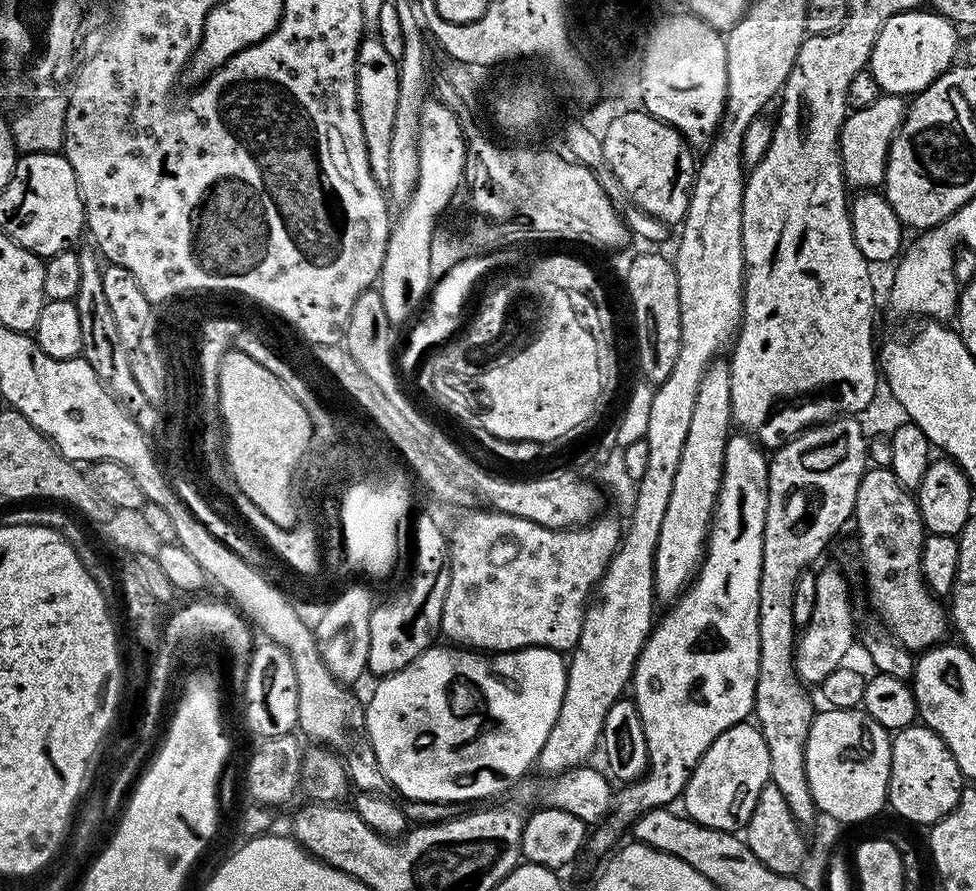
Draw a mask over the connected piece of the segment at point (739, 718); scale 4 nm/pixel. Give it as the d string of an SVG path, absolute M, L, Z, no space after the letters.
M729 435L720 493L716 499L704 562L687 591L665 611L669 612L661 620L659 617L632 671L630 692L636 701L636 709L642 718L646 734L648 770L639 780L629 783L625 792L620 792L617 796L615 793L608 815L587 833L587 854L589 852L592 856L607 857L617 847L616 839L623 832L627 833L646 809L675 805L675 800L677 803L684 795L684 787L692 776L694 766L700 761L702 754L710 750L714 738L730 730L730 726L745 723L753 715L756 707L756 683L760 673L758 594L768 505L768 461L765 449L751 436Z

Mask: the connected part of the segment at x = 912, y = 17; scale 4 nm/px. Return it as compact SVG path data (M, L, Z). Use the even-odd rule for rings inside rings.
M916 10L894 14L894 18L882 26L878 42L874 42L867 71L872 73L874 82L878 82L881 93L911 98L926 90L930 82L953 67L955 60L952 59L960 44L960 36L956 33L959 32L957 25L935 10L928 10L925 16L919 16L920 14Z

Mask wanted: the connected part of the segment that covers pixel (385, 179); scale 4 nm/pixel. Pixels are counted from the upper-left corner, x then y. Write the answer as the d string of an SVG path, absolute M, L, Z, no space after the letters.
M365 35L356 55L356 97L371 174L383 188L388 186L390 180L390 146L398 107L399 68L398 61L390 58L379 36Z

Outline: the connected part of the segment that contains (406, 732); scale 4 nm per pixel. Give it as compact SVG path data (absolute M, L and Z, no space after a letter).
M433 646L425 650L420 657L398 670L392 675L386 675L373 690L372 697L366 700L368 713L368 733L374 746L374 754L378 754L378 762L393 789L401 792L401 797L410 800L429 800L430 802L446 802L458 804L468 800L480 800L483 796L496 796L508 787L519 785L525 779L528 767L535 765L540 759L540 751L546 742L546 734L550 734L550 726L558 718L558 710L562 706L562 698L568 681L566 660L561 653L552 648L520 648L517 652L497 652L481 654L476 650L461 650L456 646L440 648Z

